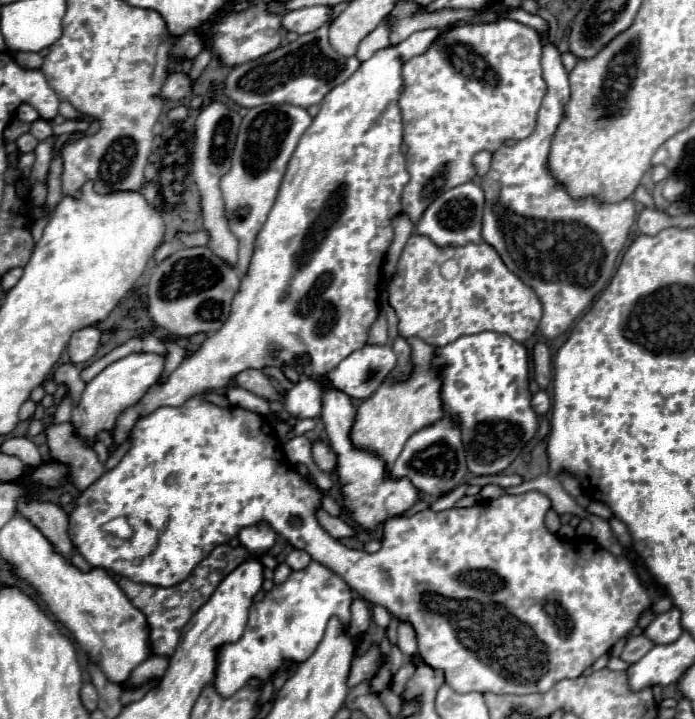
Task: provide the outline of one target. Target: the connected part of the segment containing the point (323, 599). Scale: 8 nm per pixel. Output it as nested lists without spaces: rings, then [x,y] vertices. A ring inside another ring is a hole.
[[[311,561],[303,571],[291,573],[285,583],[275,585],[269,593],[265,593],[265,599],[261,603],[253,603],[253,607],[249,611],[249,623],[247,623],[243,637],[237,643],[223,645],[219,649],[219,653],[217,653],[217,675],[215,675],[215,687],[217,687],[219,695],[223,695],[223,697],[235,695],[253,675],[259,677],[265,685],[269,681],[269,677],[281,669],[283,661],[291,661],[291,663],[305,661],[321,643],[329,617],[335,615],[345,623],[345,627],[349,625],[351,599],[353,599],[353,591],[349,589],[349,585],[337,573],[329,571],[325,565],[321,565],[317,561]]]

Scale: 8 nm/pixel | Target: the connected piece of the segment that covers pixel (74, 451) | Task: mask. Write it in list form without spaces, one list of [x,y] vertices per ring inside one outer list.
[[[51,421],[47,427],[47,445],[53,457],[73,467],[75,475],[73,485],[79,491],[87,489],[95,479],[99,479],[105,473],[105,465],[97,459],[95,451],[77,441],[77,427],[71,421],[67,423]]]

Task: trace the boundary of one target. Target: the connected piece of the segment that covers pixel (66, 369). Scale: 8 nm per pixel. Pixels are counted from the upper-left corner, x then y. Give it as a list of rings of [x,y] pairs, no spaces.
[[[73,363],[59,365],[59,367],[55,369],[53,377],[55,377],[55,381],[57,381],[57,383],[67,385],[67,387],[69,387],[69,393],[71,393],[73,389],[77,389],[77,387],[81,387],[81,389],[85,387],[85,383],[79,379],[79,369],[77,369]]]

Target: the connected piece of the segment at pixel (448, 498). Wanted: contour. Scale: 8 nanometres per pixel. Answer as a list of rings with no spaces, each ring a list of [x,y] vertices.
[[[463,484],[455,488],[450,493],[440,497],[438,500],[431,504],[430,509],[434,511],[441,511],[445,509],[453,508],[457,501],[465,495],[465,492],[468,488],[468,484]]]

